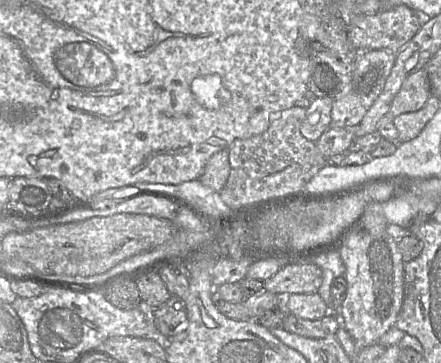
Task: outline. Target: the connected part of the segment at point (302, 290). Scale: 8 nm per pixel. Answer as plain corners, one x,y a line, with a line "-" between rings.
313,263
286,264
271,279
264,282
264,290
279,297
292,294
313,294
318,292
323,281
323,272

